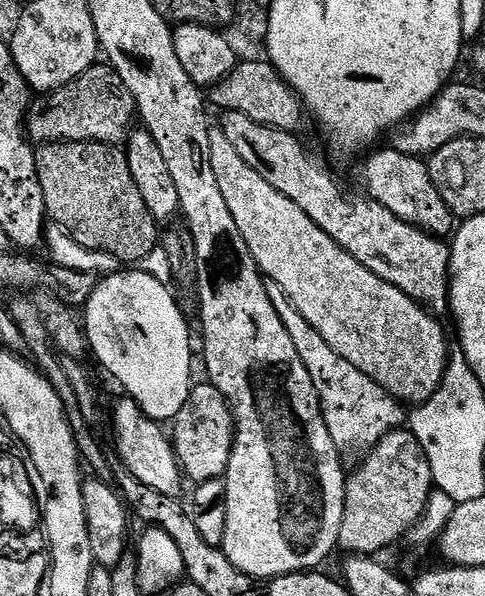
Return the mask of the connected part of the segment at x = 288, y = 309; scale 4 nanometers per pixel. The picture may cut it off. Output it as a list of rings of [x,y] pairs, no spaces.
[[[269,285],[268,295],[274,304],[274,312],[282,316],[286,332],[290,332],[294,339],[294,348],[298,348],[298,356],[302,356],[302,364],[306,364],[306,372],[310,372],[314,388],[318,388],[326,428],[330,428],[330,436],[334,436],[336,443],[345,451],[367,452],[391,430],[401,429],[405,425],[406,410],[401,402],[386,393],[373,378],[354,368],[350,360],[342,360],[342,356],[338,356],[338,352],[334,352],[334,348],[330,348],[330,344],[326,344],[326,340],[322,340],[314,328],[310,328],[310,323],[302,317],[298,308],[294,308],[294,304],[290,304],[282,288]]]

